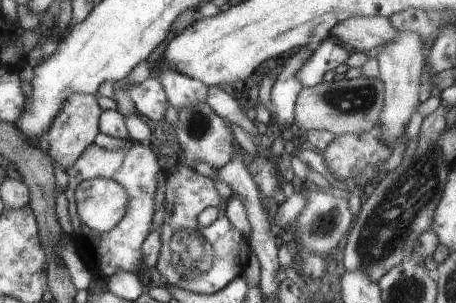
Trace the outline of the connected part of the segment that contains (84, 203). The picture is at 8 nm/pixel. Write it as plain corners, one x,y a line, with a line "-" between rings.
95,178
80,181
74,191
74,204
79,221
98,232
106,232
123,217
128,197
124,187
113,180

